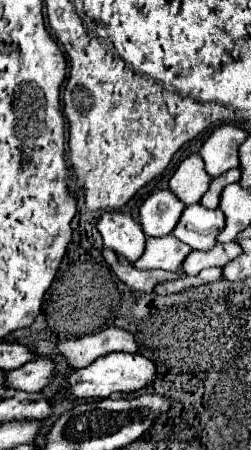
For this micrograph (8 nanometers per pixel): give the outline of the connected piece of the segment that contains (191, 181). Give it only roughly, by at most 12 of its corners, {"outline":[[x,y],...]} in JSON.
{"outline":[[190,154],[170,178],[170,190],[186,206],[200,202],[210,176]]}

